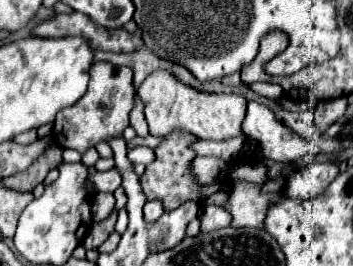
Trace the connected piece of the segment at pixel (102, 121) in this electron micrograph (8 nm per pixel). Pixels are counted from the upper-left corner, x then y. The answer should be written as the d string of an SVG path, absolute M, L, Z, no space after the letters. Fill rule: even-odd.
M93 63L91 81L87 93L71 107L65 107L57 113L53 123L53 139L63 149L75 149L85 153L89 147L95 147L99 141L109 137L119 137L129 125L129 113L133 109L133 71L129 67L115 67L111 63Z

